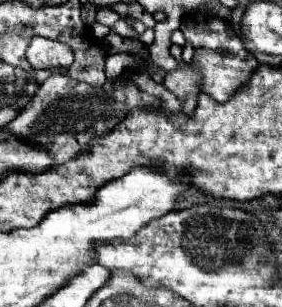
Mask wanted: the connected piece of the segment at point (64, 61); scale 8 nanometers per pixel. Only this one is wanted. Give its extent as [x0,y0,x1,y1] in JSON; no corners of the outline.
[28,36,72,69]

